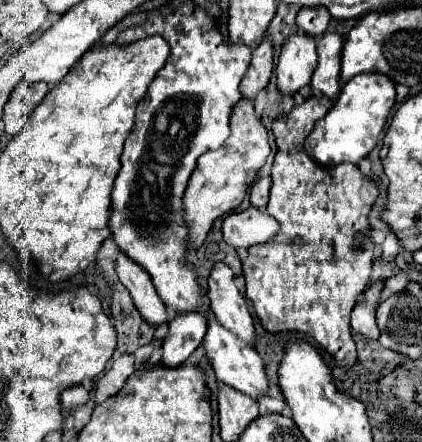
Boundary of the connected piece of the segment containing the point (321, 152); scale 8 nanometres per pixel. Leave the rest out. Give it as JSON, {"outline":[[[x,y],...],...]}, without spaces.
{"outline":[[[362,74],[354,76],[344,84],[336,104],[330,112],[314,126],[312,134],[306,138],[304,148],[308,156],[322,166],[332,166],[340,162],[358,164],[376,146],[378,134],[384,130],[390,110],[396,104],[396,84],[384,74]]]}

